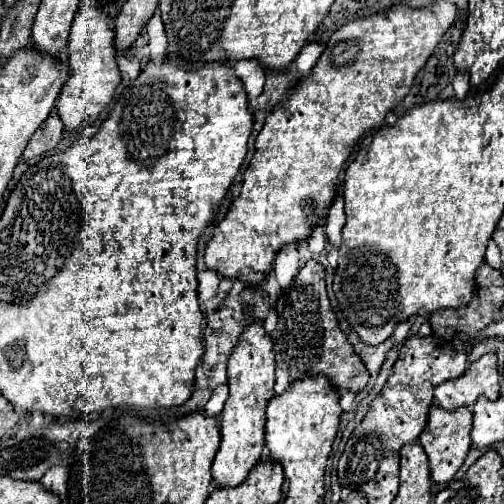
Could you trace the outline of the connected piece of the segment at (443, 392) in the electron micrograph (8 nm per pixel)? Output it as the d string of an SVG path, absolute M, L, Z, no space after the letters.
M483 355L469 369L447 383L435 387L435 405L447 411L455 411L459 407L473 407L479 397L487 397L495 401L499 397L499 369L495 355Z

